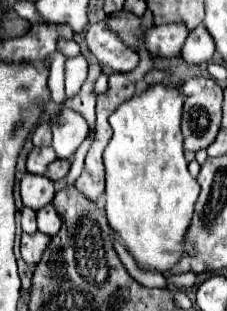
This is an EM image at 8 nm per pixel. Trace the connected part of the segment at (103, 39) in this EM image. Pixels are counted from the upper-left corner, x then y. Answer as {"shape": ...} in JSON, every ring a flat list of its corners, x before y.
{"shape":[[106,22,92,24,86,32,86,44,90,52,98,58,100,66,110,68,112,72,132,72,138,66,138,54,122,44,118,34,112,34,106,28]]}

